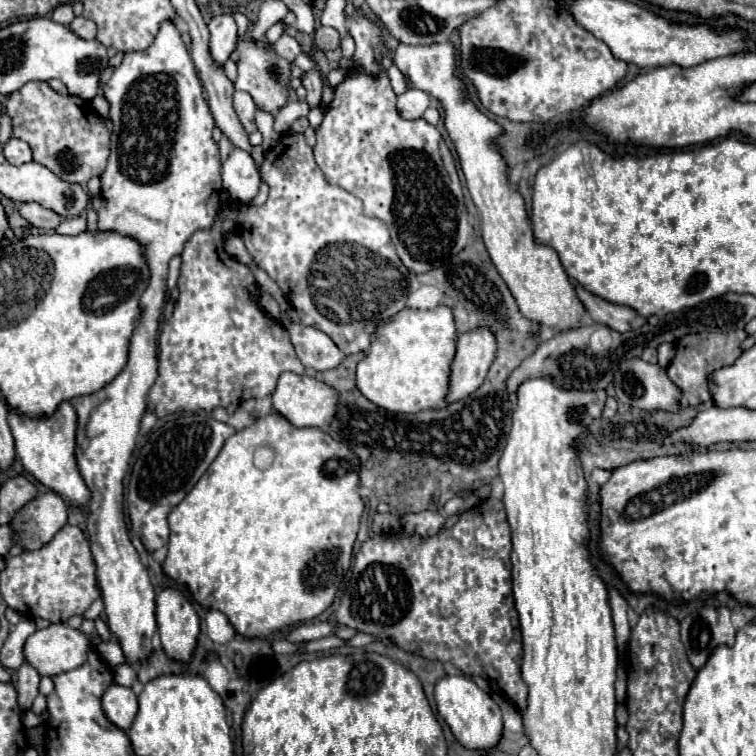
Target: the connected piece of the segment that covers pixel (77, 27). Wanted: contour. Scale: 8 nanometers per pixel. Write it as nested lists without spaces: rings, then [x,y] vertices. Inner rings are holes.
[[[75,17],[75,19],[69,23],[69,29],[71,29],[77,37],[83,37],[83,39],[87,39],[87,41],[91,41],[91,39],[95,37],[95,33],[97,33],[95,23],[89,21],[89,19],[85,19],[85,17]]]

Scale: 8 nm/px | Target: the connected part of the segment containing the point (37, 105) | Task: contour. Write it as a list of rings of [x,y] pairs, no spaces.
[[[45,81],[23,85],[19,91],[11,93],[5,103],[5,115],[11,117],[13,137],[29,143],[33,149],[33,161],[51,169],[59,179],[81,187],[85,187],[91,177],[103,175],[111,149],[111,129],[105,119],[87,113],[85,109],[93,109],[89,101],[75,95],[59,95]]]

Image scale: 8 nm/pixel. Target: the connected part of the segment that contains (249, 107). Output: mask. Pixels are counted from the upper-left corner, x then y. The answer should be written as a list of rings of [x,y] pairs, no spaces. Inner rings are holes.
[[[235,91],[235,95],[233,95],[233,107],[235,107],[237,117],[239,117],[241,125],[245,127],[245,131],[249,135],[253,131],[257,131],[257,125],[255,125],[255,119],[253,119],[253,115],[255,115],[255,103],[253,103],[251,95],[245,93],[245,91]]]

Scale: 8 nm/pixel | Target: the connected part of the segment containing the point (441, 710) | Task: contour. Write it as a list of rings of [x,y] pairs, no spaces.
[[[447,675],[435,685],[435,703],[439,717],[451,727],[455,739],[465,749],[493,749],[503,737],[503,717],[499,705],[465,675]]]

